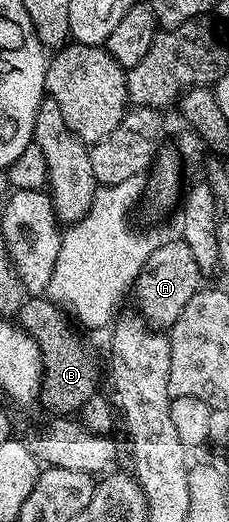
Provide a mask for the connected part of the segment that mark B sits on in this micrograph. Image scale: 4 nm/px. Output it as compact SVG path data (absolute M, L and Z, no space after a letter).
M31 296L19 309L17 322L43 350L45 402L47 398L48 408L55 410L51 412L59 416L71 416L82 411L85 400L89 400L100 389L99 362L95 359L94 348L71 327L73 322L68 311L46 296Z

